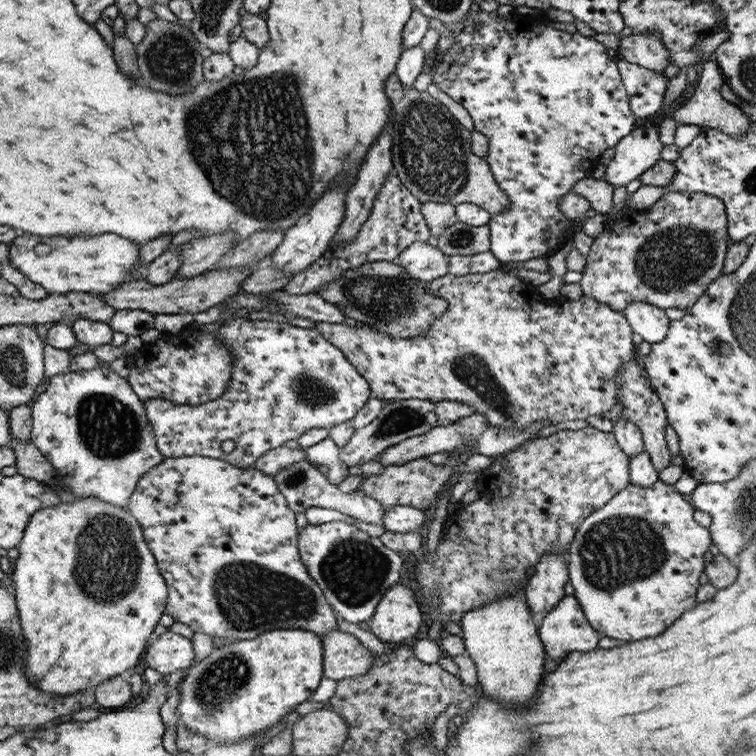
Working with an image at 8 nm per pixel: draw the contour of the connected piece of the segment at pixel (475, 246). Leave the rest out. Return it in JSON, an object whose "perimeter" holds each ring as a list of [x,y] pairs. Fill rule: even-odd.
{"perimeter":[[[456,221],[438,237],[438,245],[442,253],[452,256],[472,256],[488,252],[491,247],[489,226],[470,226]]]}

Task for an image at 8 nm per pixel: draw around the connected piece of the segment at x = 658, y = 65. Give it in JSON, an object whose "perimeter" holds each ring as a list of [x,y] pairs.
{"perimeter":[[[632,34],[620,40],[618,57],[622,60],[643,66],[657,73],[665,72],[670,64],[667,51],[662,45],[660,34]]]}

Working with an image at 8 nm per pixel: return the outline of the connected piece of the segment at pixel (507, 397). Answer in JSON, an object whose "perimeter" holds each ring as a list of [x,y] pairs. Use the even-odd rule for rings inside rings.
{"perimeter":[[[500,269],[492,270],[484,274],[465,274],[464,276],[456,276],[450,273],[446,276],[437,278],[425,284],[426,291],[430,291],[432,295],[444,298],[449,302],[448,308],[440,318],[436,318],[430,325],[430,328],[424,334],[418,334],[414,338],[390,338],[390,334],[382,334],[370,326],[361,327],[349,326],[346,323],[330,324],[327,322],[317,322],[316,330],[322,334],[330,344],[338,346],[342,350],[350,364],[358,369],[358,372],[368,381],[373,396],[381,399],[384,403],[390,401],[404,401],[409,399],[437,401],[455,401],[464,402],[475,409],[476,414],[482,414],[487,420],[488,426],[502,428],[503,430],[511,430],[511,432],[523,432],[533,422],[538,420],[550,420],[551,424],[558,424],[568,420],[586,420],[588,416],[604,415],[612,407],[617,404],[618,392],[618,371],[622,369],[622,365],[637,357],[632,342],[633,330],[626,320],[623,312],[612,310],[610,306],[596,302],[590,296],[582,296],[577,301],[562,302],[559,298],[544,299],[538,292],[538,286],[527,283],[519,279],[514,274],[504,272]]]}

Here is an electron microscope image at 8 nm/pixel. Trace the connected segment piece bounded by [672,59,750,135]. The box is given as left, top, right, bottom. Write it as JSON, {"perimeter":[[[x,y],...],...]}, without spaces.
{"perimeter":[[[708,60],[700,64],[701,77],[696,88],[676,102],[673,106],[674,118],[683,124],[695,124],[699,127],[710,127],[720,129],[729,135],[740,135],[746,133],[750,127],[750,119],[740,108],[730,104],[728,100],[722,98],[721,86],[726,83],[726,77],[722,74],[721,68],[715,60]]]}

